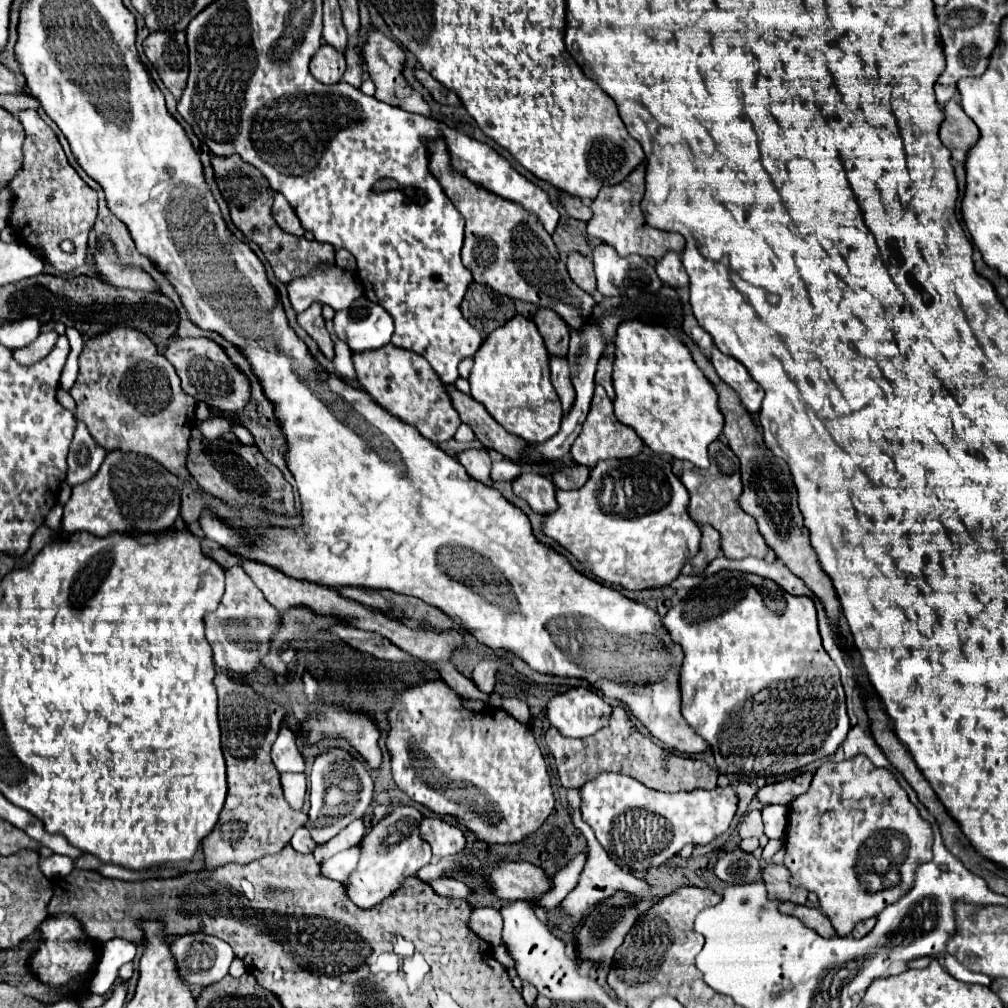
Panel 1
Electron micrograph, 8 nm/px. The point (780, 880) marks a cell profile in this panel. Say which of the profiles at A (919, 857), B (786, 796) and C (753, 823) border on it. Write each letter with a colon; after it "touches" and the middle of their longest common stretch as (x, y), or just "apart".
A: touches (790, 877)
B: apart
C: apart

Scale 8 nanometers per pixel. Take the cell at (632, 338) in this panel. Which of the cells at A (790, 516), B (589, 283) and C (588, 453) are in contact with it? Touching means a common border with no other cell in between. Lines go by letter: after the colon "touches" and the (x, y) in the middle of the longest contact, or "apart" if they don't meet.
A: touches (709, 381)
B: apart
C: touches (625, 424)

